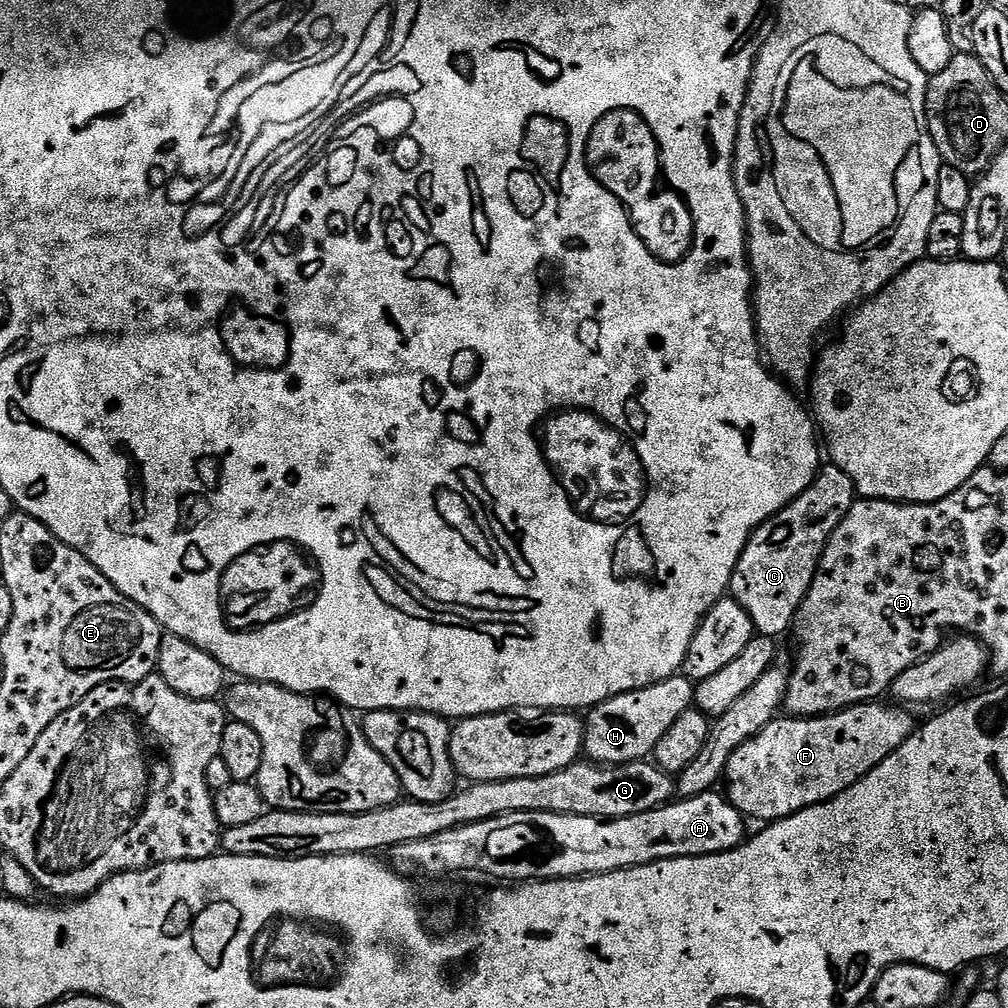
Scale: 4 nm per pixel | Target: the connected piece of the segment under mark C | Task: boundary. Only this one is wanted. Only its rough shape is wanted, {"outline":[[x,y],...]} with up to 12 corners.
{"outline":[[824,466],[752,531],[730,596],[759,635],[793,627],[857,499]]}

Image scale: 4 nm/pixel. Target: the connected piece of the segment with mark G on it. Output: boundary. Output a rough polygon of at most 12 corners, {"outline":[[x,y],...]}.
{"outline":[[577,762],[362,814],[268,810],[230,856],[380,854],[511,812],[617,820],[669,803],[655,762]]}

